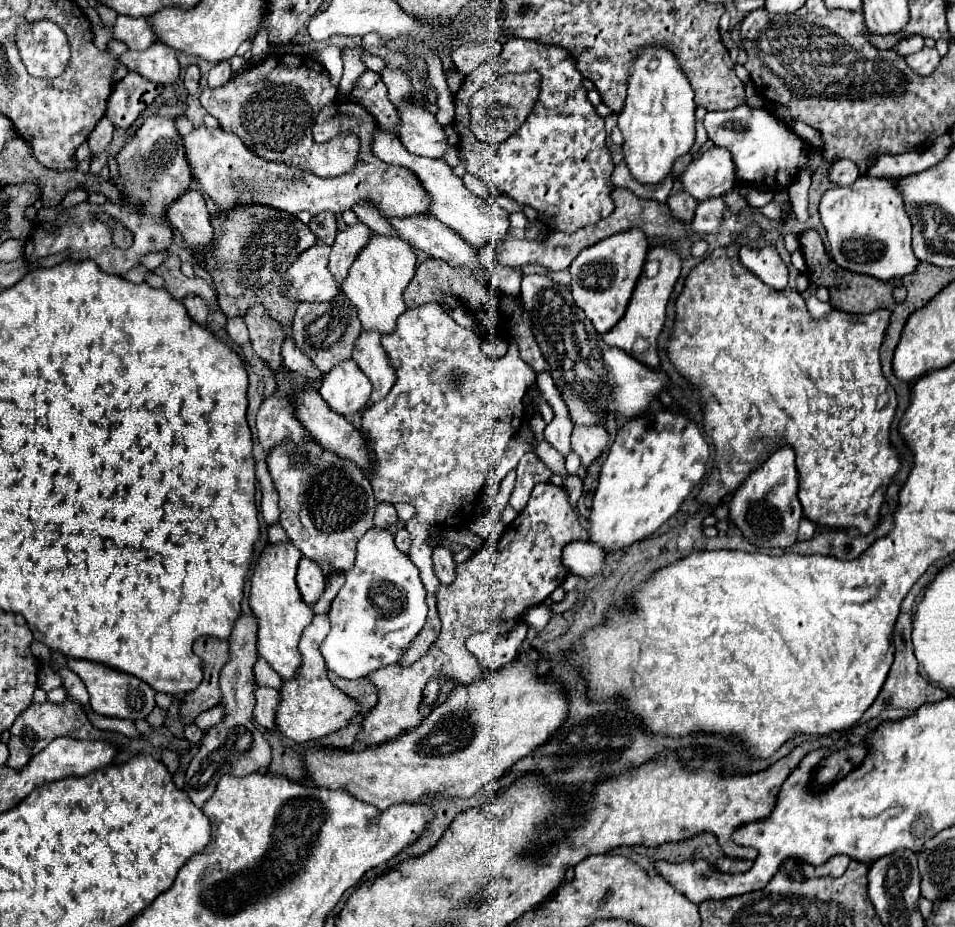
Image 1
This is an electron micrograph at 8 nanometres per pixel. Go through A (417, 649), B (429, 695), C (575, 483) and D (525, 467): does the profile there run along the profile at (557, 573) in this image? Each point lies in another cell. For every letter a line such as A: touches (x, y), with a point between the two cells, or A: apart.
A: touches (436, 638)
B: touches (425, 685)
C: touches (567, 498)
D: touches (530, 494)

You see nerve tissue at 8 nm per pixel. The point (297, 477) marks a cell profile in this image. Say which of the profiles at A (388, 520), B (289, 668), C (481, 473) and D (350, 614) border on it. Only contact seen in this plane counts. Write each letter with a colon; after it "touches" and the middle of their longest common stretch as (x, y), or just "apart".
A: touches (374, 514)
B: touches (296, 547)
C: touches (372, 488)
D: touches (355, 549)

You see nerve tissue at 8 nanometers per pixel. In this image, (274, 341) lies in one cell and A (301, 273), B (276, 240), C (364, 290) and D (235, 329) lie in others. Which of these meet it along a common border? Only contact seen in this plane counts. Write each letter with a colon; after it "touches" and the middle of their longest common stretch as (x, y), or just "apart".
A: apart
B: touches (265, 312)
C: apart
D: touches (246, 327)

